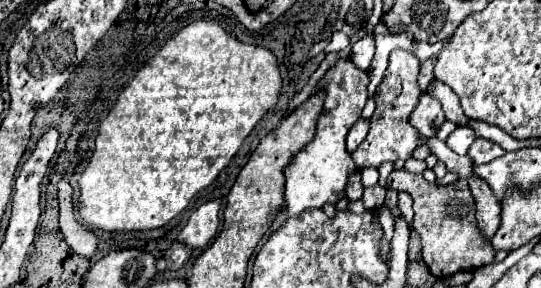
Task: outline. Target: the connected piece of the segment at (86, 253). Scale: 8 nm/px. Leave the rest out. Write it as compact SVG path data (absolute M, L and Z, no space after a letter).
M58 181L58 205L60 205L60 231L66 239L66 243L74 249L74 253L90 259L96 253L98 239L96 235L86 229L82 223L74 219L74 207L72 207L72 187L68 181Z

